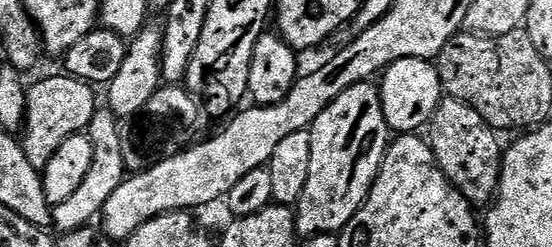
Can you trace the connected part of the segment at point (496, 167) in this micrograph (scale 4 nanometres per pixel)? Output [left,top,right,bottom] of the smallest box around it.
[430,96,502,206]

